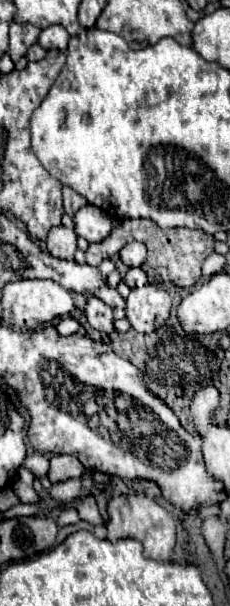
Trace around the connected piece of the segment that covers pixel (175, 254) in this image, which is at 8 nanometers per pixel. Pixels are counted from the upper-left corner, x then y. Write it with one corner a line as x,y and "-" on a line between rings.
125,219
117,229
111,231
107,239
101,243
91,243
87,249
87,263
99,265
103,259
111,259
117,255
125,243
129,241
143,241
147,245
147,263
153,267
153,271
161,279
169,279
173,285
179,287
191,287
201,279
201,265
203,261
213,253
213,235
207,235
205,231
193,231
185,227
173,227
173,229
159,229
149,219

